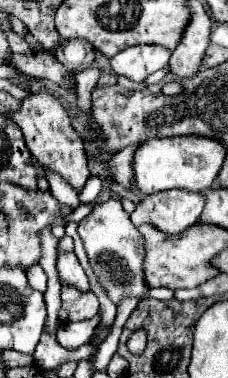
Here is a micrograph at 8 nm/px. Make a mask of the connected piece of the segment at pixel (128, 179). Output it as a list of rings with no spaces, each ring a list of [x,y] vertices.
[[[144,142],[138,144],[130,144],[124,150],[116,152],[110,162],[106,164],[108,170],[116,176],[118,184],[122,184],[126,190],[132,190],[132,180],[134,180],[134,154],[136,150],[142,146]]]

